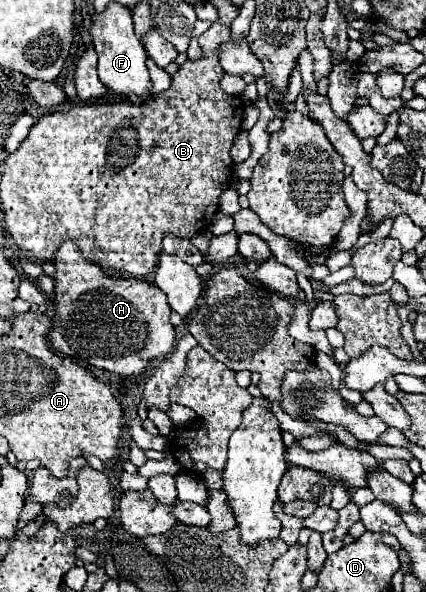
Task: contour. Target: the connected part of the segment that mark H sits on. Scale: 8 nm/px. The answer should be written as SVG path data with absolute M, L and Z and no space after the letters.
M63 242L55 258L55 318L57 326L51 328L51 344L55 350L83 360L91 366L115 372L119 376L137 376L147 364L159 356L167 356L175 346L175 328L169 320L171 308L165 294L151 282L137 278L111 278L99 266L85 260L73 242Z

